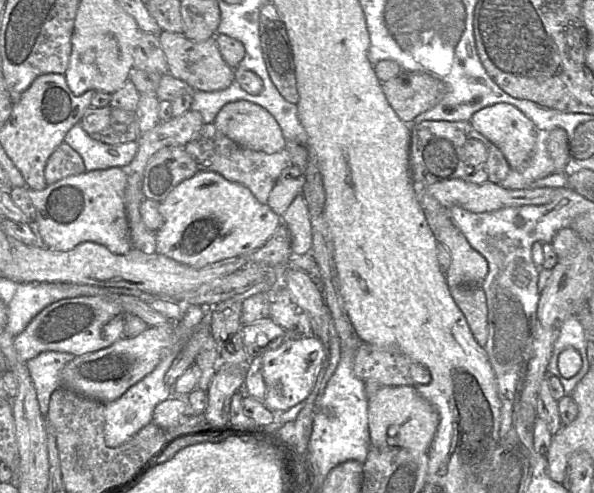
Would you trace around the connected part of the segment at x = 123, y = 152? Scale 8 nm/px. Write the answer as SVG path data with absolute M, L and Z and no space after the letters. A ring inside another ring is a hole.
M80 122L68 131L64 142L80 154L86 171L124 168L133 160L138 150L138 141L110 145L95 140L82 128Z

